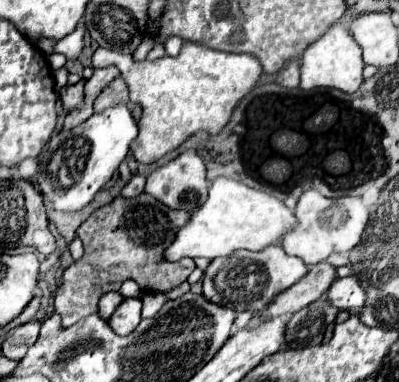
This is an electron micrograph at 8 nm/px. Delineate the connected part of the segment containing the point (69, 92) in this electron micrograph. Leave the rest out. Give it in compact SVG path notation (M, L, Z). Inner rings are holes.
M81 79L79 83L75 83L75 85L65 85L65 87L59 91L65 111L73 111L73 109L77 109L77 107L81 105L81 101L83 101L83 85L85 85L85 81Z

